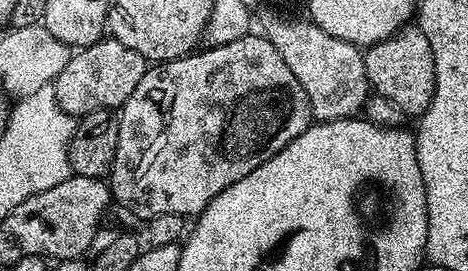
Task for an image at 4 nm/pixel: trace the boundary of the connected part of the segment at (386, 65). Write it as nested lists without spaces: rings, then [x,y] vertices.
[[[418,27],[399,29],[389,39],[366,46],[362,50],[367,84],[378,96],[397,103],[404,115],[422,115],[435,94],[435,64],[429,39],[421,35]]]

